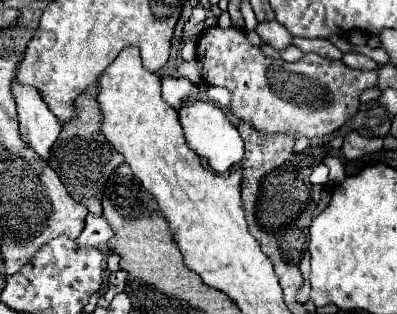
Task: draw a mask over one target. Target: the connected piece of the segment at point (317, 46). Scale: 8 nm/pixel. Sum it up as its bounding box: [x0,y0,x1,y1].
[293,38,341,60]

